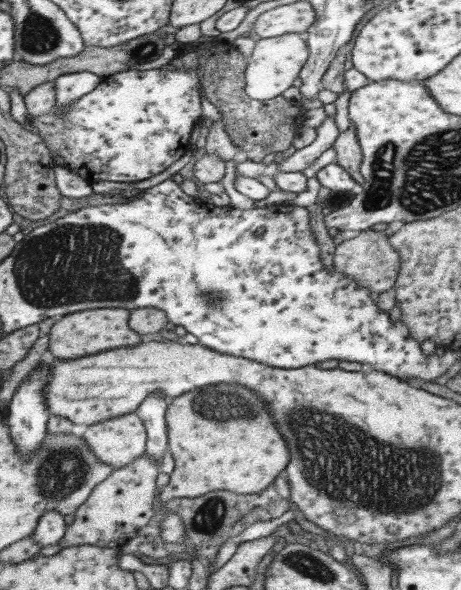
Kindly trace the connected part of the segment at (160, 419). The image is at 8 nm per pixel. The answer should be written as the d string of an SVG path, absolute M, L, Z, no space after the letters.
M155 392L147 394L137 406L137 415L141 418L146 431L145 454L158 463L160 471L163 451L167 451L165 410L169 399Z

